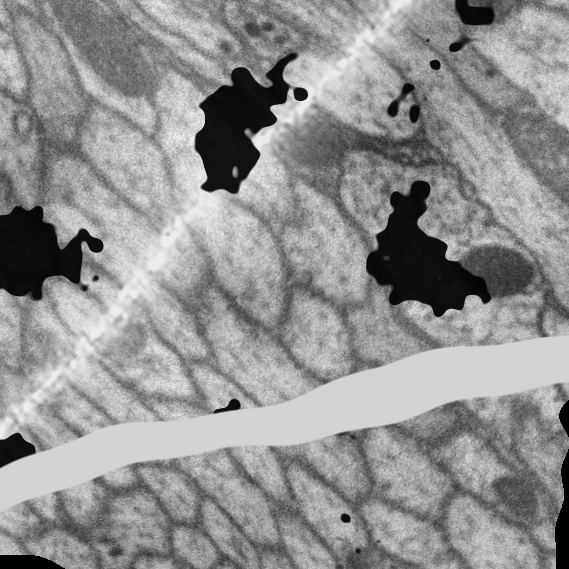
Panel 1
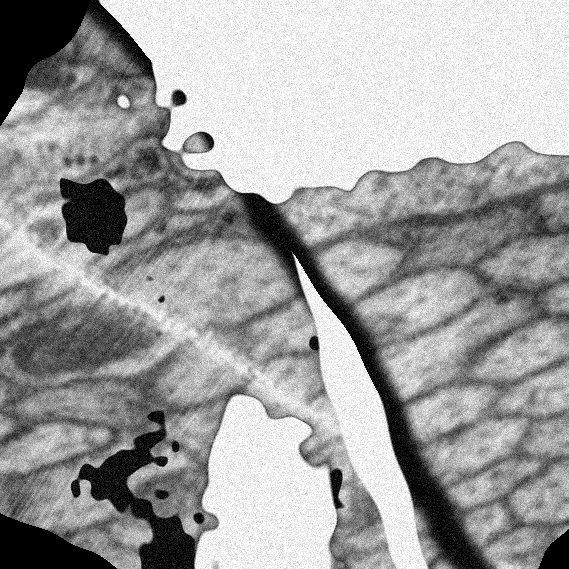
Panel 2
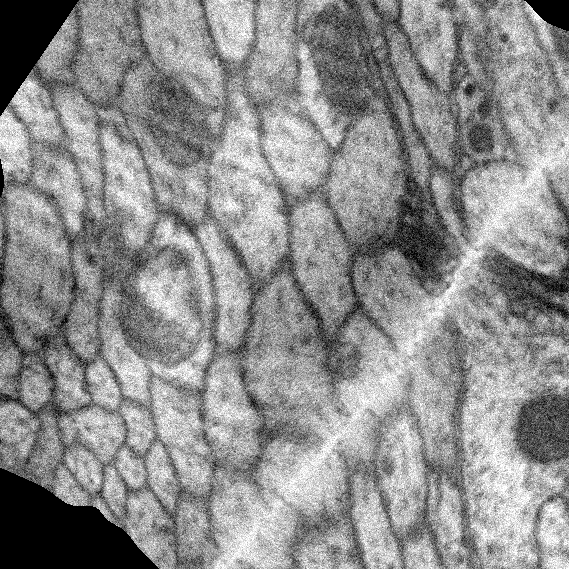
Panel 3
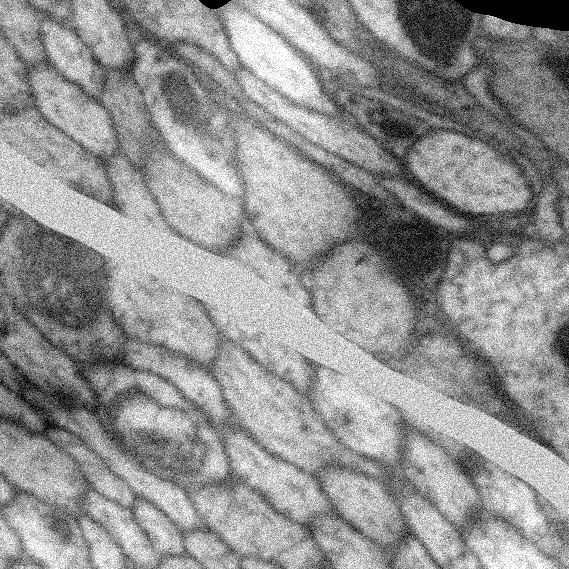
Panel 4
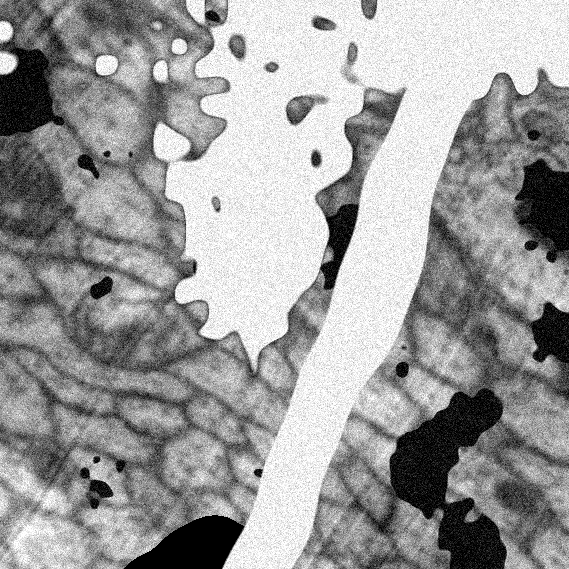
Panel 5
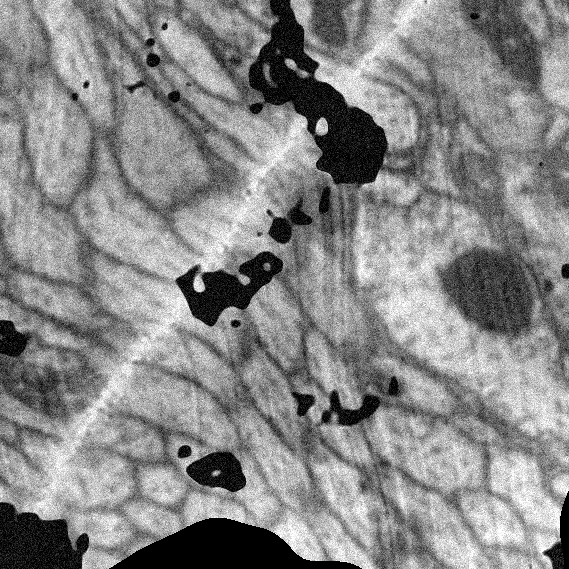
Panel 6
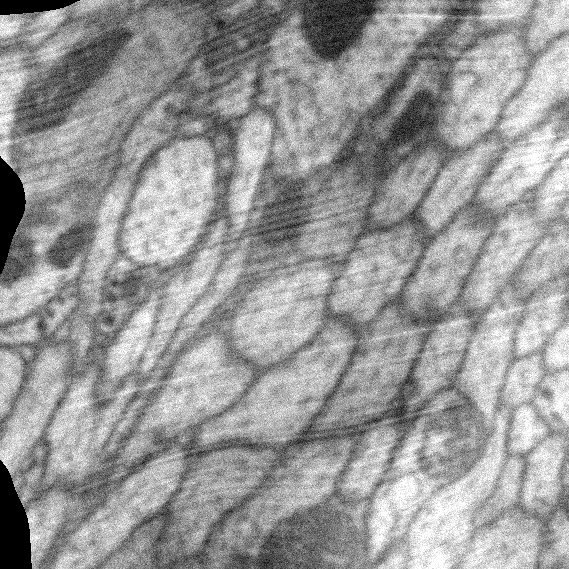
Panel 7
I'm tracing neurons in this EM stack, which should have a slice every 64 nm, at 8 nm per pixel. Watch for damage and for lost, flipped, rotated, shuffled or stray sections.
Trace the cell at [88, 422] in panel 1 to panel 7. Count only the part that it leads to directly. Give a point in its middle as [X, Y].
[528, 426]

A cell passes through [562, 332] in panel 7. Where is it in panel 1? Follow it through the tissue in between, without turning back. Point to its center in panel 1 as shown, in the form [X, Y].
[193, 547]

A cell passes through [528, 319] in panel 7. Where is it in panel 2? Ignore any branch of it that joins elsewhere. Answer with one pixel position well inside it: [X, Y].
[500, 480]

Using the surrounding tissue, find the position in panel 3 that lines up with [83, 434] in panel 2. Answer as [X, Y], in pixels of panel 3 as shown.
[239, 60]

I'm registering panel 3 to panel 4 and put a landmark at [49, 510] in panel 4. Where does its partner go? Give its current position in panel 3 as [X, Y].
[6, 324]

